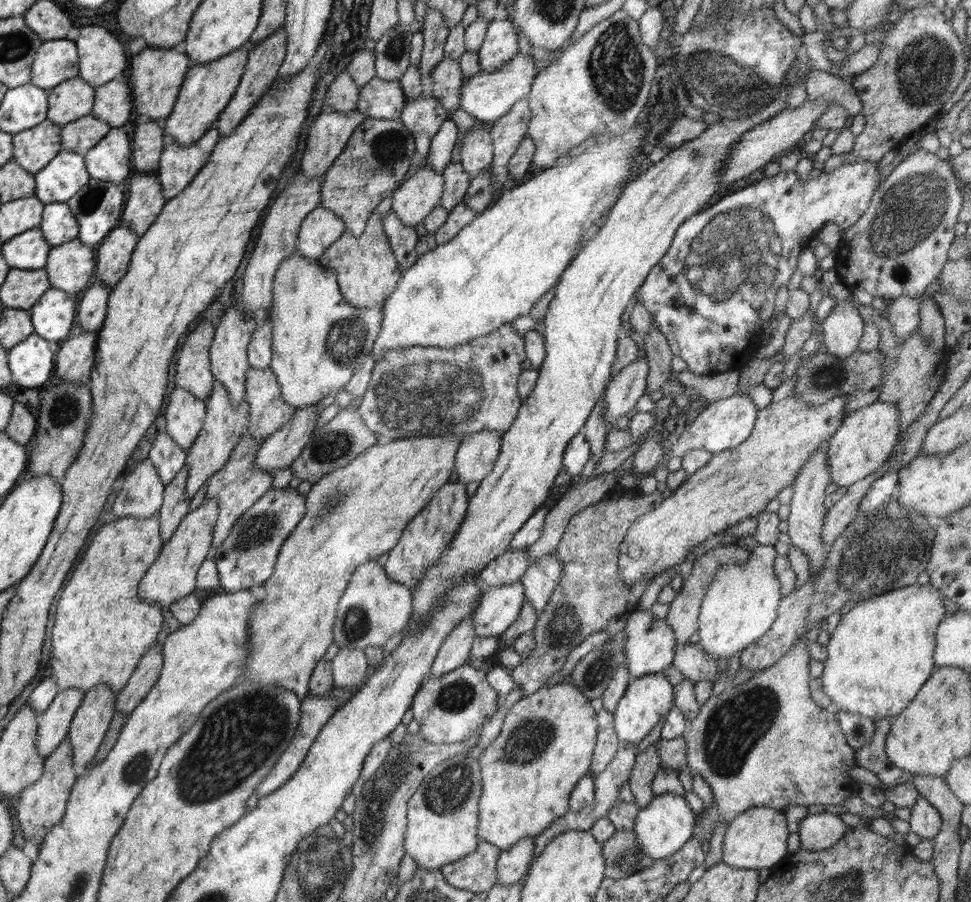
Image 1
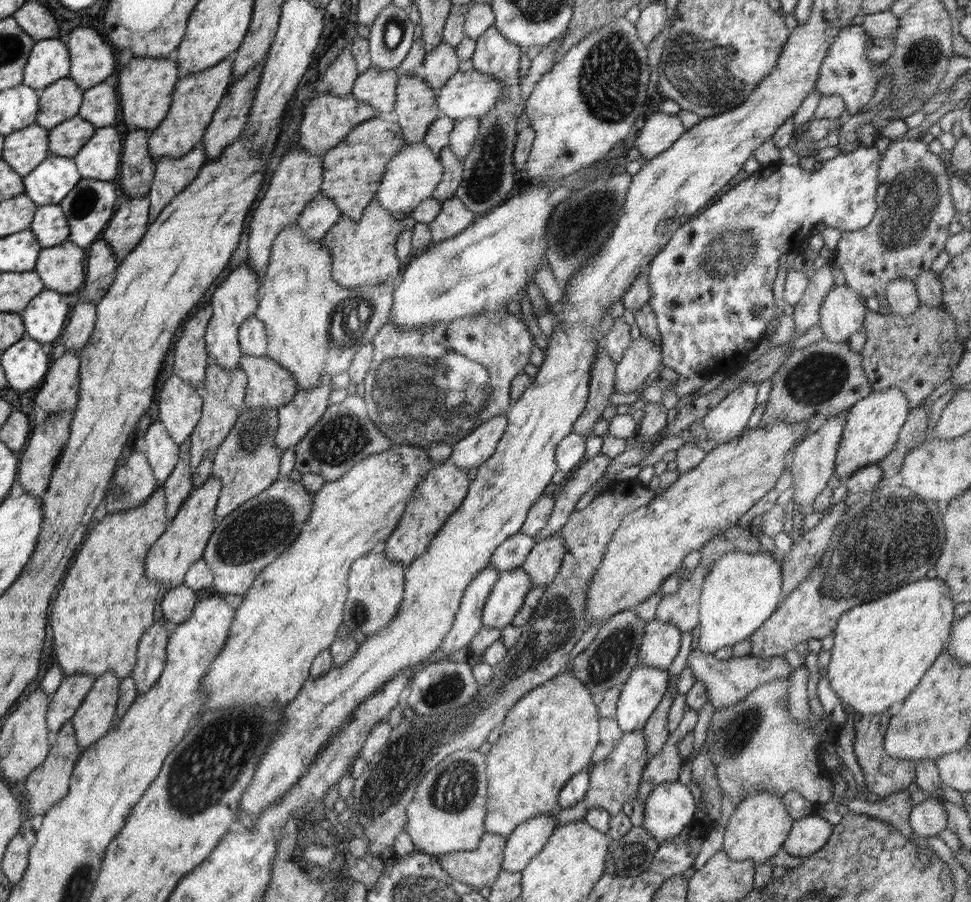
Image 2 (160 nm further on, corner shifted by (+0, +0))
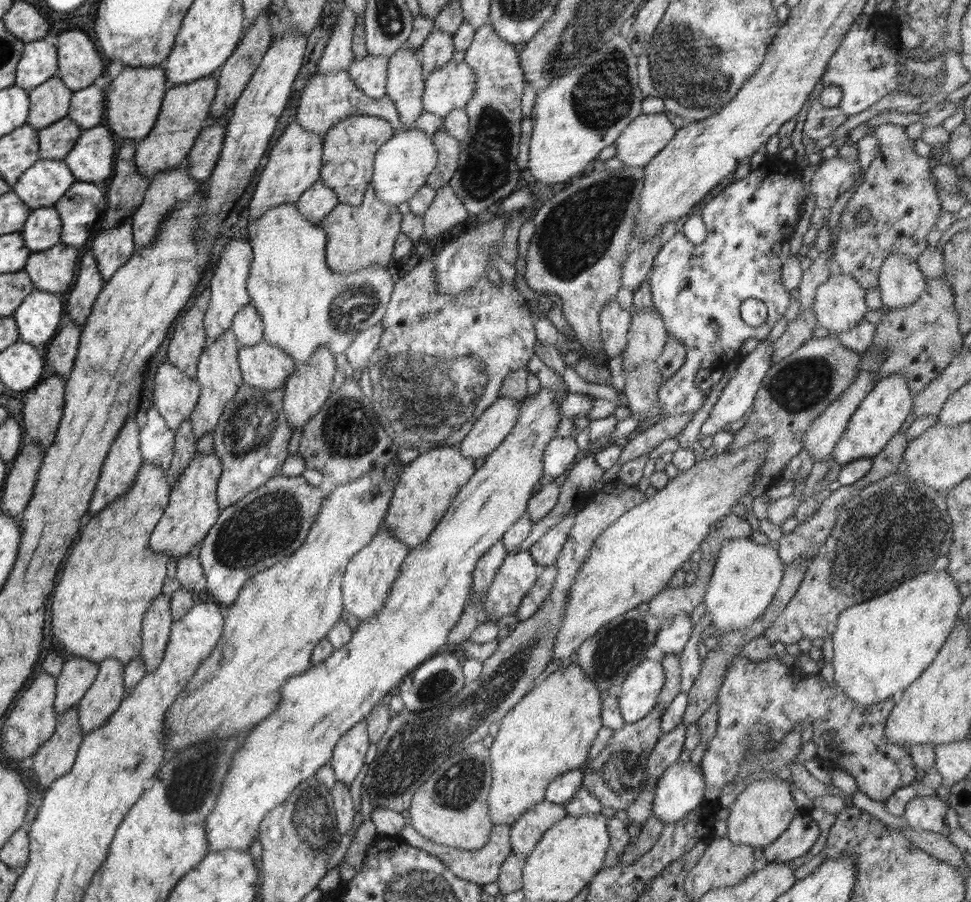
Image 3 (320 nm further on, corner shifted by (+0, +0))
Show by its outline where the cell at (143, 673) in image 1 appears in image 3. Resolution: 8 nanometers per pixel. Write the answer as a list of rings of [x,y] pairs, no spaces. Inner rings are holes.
[[[160,596],[146,610],[142,623],[142,649],[140,656],[145,662],[145,671],[151,673],[165,656],[173,620],[170,612],[170,597]]]

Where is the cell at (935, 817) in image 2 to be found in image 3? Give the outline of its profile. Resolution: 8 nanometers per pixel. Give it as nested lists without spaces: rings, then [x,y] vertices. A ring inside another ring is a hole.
[[[917,795],[906,805],[902,818],[912,828],[940,833],[947,837],[950,827],[944,819],[946,810],[946,803],[940,797]]]

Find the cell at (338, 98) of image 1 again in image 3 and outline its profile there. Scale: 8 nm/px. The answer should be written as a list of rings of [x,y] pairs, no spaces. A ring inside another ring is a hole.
[[[344,5],[337,16],[335,25],[332,36],[328,40],[328,46],[324,49],[322,58],[318,62],[320,73],[347,70],[355,58],[352,50],[354,30],[357,26],[355,12]]]

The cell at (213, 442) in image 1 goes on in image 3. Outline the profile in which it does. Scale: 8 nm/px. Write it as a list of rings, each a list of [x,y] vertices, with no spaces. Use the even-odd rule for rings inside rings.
[[[226,329],[215,341],[209,340],[199,356],[195,382],[199,386],[200,398],[189,418],[196,440],[199,440],[204,433],[216,429],[220,424],[224,406],[234,398],[236,392],[239,392],[238,388],[243,384],[238,360],[239,345],[233,330]]]

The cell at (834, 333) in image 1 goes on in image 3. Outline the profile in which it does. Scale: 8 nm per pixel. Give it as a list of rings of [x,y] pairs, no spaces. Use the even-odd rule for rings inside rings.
[[[836,270],[816,289],[812,309],[817,316],[819,325],[822,325],[834,335],[854,328],[860,320],[864,319],[864,314],[869,311],[864,296],[864,289],[852,275]]]

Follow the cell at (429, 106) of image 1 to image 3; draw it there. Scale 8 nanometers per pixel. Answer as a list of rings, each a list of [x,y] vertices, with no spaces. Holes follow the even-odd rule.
[[[408,46],[398,49],[388,59],[386,92],[400,115],[402,129],[410,129],[424,111],[424,70],[419,55]]]

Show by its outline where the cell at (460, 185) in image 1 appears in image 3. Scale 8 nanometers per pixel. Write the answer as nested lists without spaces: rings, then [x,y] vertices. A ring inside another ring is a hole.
[[[445,130],[436,132],[432,139],[438,151],[438,164],[434,167],[434,172],[428,176],[426,185],[436,190],[448,185],[458,170],[460,146],[459,142]]]

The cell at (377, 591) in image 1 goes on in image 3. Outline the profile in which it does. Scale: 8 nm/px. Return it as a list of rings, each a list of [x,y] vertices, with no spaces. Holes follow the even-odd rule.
[[[385,525],[364,548],[356,552],[345,568],[341,586],[343,605],[348,610],[348,614],[354,615],[359,621],[374,618],[375,614],[384,606],[392,583],[409,552],[407,544],[398,540]]]

